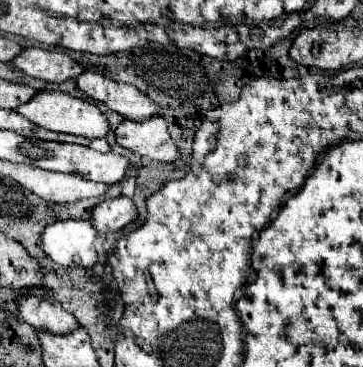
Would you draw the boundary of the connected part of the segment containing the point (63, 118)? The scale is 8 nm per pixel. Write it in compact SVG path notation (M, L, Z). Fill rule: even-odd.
M47 90L37 92L35 98L29 100L27 104L19 106L17 112L21 116L25 116L29 122L33 122L41 128L53 130L53 132L65 132L65 134L75 134L75 136L83 136L83 138L105 138L109 132L107 116L99 106L95 106L89 100L81 100L71 94L65 94L65 92L47 92Z

